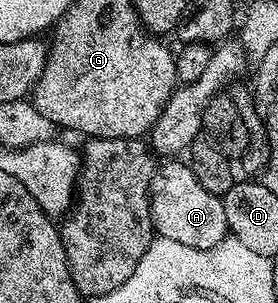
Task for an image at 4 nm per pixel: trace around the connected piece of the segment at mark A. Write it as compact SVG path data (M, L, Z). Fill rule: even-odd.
M163 160L156 165L151 178L151 225L161 238L177 240L189 248L208 250L228 237L225 208L220 195L207 192L183 160Z

